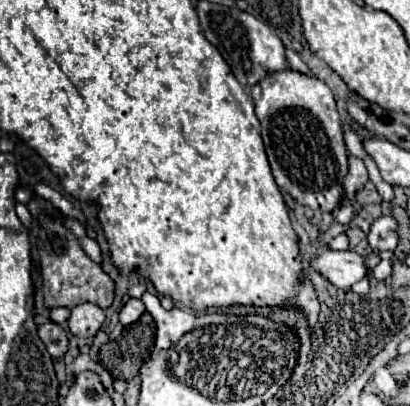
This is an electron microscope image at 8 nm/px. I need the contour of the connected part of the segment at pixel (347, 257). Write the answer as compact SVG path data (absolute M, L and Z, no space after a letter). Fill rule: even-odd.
M324 249L314 257L314 269L340 289L350 289L366 275L364 259L356 251Z

